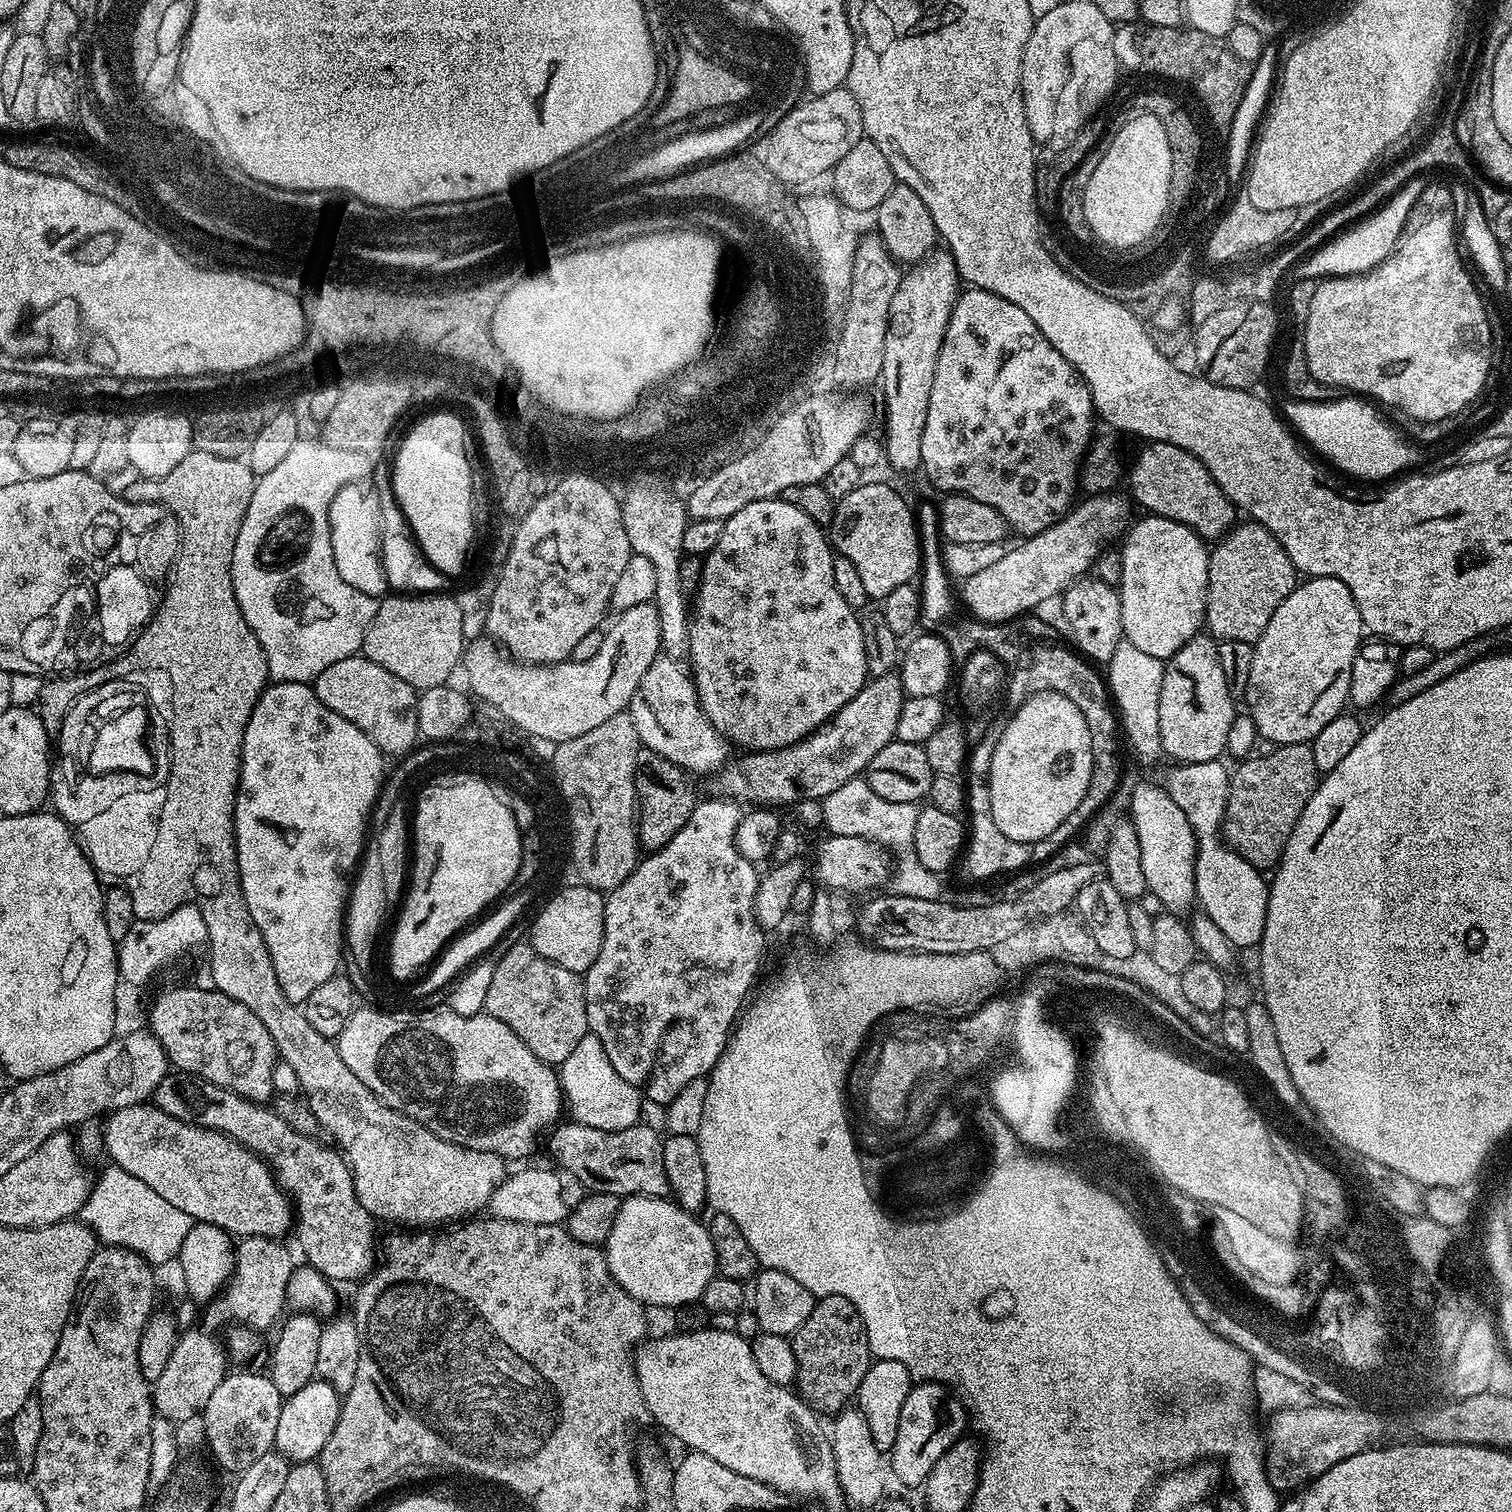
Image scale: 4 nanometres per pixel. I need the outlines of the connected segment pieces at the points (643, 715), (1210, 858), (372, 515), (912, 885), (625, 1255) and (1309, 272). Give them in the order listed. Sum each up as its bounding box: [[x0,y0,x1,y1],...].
[[626,654,730,776],[1162,760,1269,949],[328,482,386,598],[823,778,941,900],[602,1196,716,1310],[1292,175,1427,280]]

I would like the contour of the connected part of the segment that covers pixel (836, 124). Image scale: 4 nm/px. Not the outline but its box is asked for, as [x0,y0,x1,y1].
[762,86,865,186]

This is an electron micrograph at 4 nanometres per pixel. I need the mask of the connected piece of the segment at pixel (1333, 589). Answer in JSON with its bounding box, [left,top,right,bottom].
[1242,576,1365,746]

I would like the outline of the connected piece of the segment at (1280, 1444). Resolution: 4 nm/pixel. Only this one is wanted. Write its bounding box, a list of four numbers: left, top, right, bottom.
[1264,1407,1388,1494]

